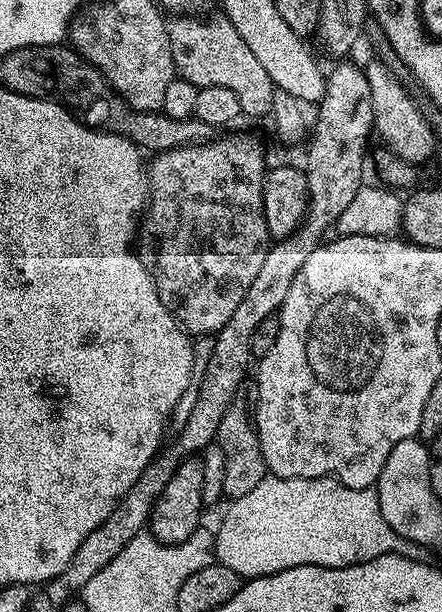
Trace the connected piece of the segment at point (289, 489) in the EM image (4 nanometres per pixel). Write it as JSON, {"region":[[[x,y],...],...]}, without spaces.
{"region":[[[269,473],[258,484],[254,484],[254,488],[250,488],[250,492],[246,492],[246,496],[231,499],[230,505],[232,507],[225,512],[224,519],[220,522],[220,527],[215,527],[214,530],[214,537],[216,539],[214,558],[219,565],[230,568],[230,572],[240,575],[241,579],[244,580],[261,578],[267,574],[282,572],[286,568],[298,568],[299,566],[342,568],[343,566],[352,566],[355,562],[374,560],[383,554],[411,555],[414,550],[413,543],[397,536],[394,528],[390,528],[390,524],[386,524],[386,520],[382,516],[382,508],[378,504],[378,496],[376,495],[375,489],[355,490],[346,484],[342,484],[336,478],[280,478],[274,473]]]}

